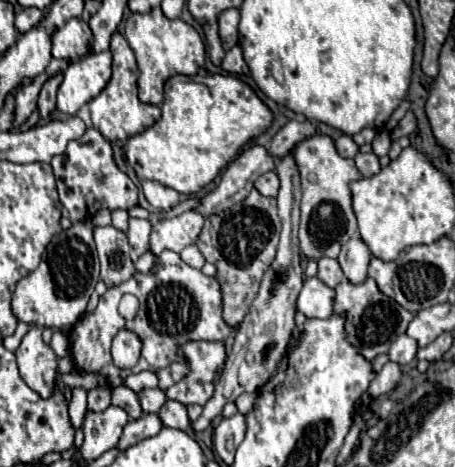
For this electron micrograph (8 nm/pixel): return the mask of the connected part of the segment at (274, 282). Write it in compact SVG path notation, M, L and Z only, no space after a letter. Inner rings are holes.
M286 154L276 164L276 174L280 178L278 214L282 220L282 234L280 234L276 260L264 272L260 292L254 298L248 316L242 320L242 324L234 336L234 344L226 356L226 364L224 364L222 376L218 378L214 396L206 402L200 418L196 422L192 422L194 432L206 430L222 414L222 408L228 402L234 402L242 392L256 392L258 388L262 388L262 384L266 380L270 380L270 376L274 374L274 368L278 368L278 360L282 360L282 352L286 352L286 344L294 330L296 298L298 298L302 282L304 282L300 248L298 248L298 222L300 222L302 190L300 190L300 176L298 176L296 168L298 166L294 164L294 156L290 156L290 154Z

